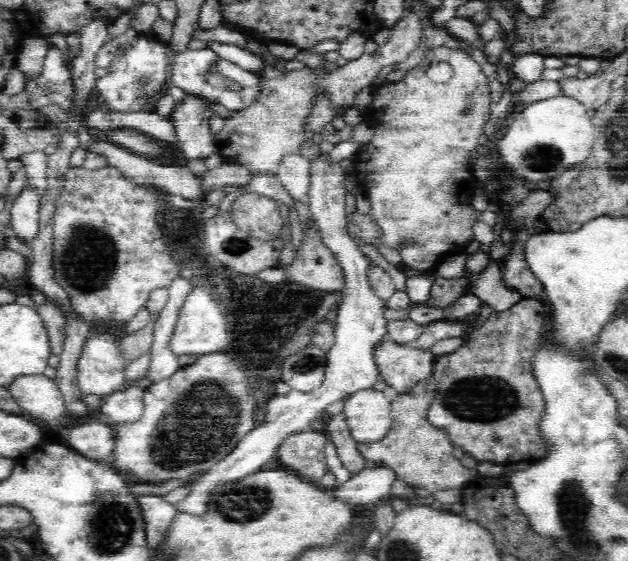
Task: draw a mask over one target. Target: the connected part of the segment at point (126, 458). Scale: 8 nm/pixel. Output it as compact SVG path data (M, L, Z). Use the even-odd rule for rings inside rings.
M222 352L198 356L195 363L182 366L175 374L146 389L143 414L138 420L112 426L116 432L114 469L136 474L146 482L166 482L200 474L218 464L248 432L256 428L257 404L248 390L254 390L254 384L250 384L246 372L230 356Z

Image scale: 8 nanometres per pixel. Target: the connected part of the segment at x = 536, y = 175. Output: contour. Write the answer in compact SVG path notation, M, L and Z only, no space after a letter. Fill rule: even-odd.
M562 94L524 106L526 110L512 120L496 144L498 158L508 168L508 174L526 182L542 182L557 178L574 164L587 160L596 129L585 104Z

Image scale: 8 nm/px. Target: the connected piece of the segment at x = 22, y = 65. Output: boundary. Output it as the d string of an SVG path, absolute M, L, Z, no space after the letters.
M22 38L16 61L18 70L23 72L30 80L40 76L43 70L43 59L48 52L49 46L49 41L44 40L44 38Z

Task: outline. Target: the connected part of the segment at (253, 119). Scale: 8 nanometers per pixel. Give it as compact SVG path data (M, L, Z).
M407 9L406 14L391 28L388 42L380 45L374 54L364 53L360 58L324 74L317 74L309 68L284 72L282 68L264 63L262 72L257 73L261 80L260 98L244 111L234 111L232 116L225 119L224 128L213 135L216 152L223 159L246 166L252 174L277 174L283 156L300 153L300 146L306 140L304 124L311 114L313 100L324 93L336 111L344 106L352 106L354 96L365 86L372 86L384 66L406 60L418 48L427 26L422 21L418 14Z

